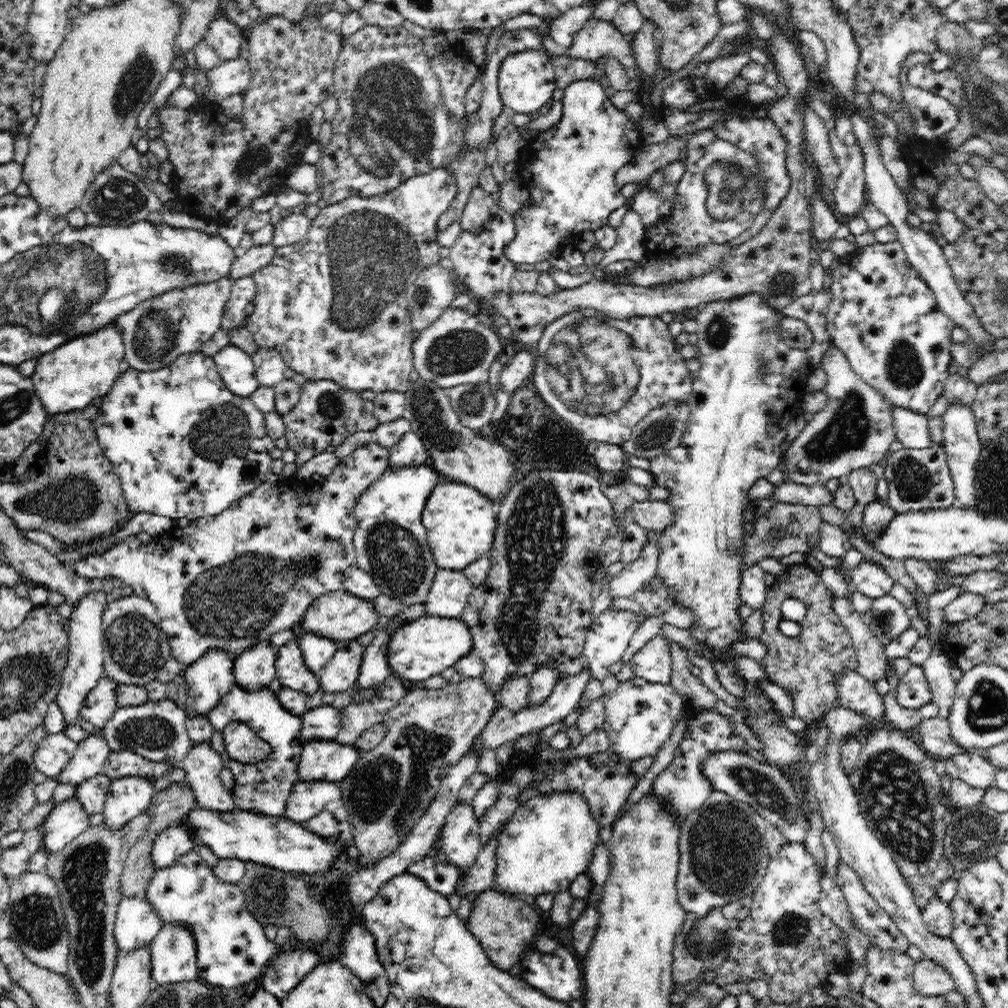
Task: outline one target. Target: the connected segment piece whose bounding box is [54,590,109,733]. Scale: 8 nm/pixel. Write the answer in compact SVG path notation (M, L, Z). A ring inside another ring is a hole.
M102 590L96 592L96 594L90 594L84 600L80 600L80 604L74 607L72 616L69 619L68 666L64 670L61 688L54 701L58 705L58 709L62 711L62 719L64 719L64 730L62 730L62 733L68 727L79 725L80 711L84 701L105 675L103 671L104 630L102 628L102 616L109 601L108 595Z

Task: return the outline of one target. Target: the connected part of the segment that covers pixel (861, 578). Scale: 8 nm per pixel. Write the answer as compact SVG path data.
M862 560L851 572L856 591L872 599L888 595L895 584L880 565Z

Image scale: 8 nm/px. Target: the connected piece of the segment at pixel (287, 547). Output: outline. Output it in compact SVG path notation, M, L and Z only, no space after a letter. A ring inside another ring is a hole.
M371 443L361 446L354 450L351 455L339 459L336 468L332 468L332 472L324 477L324 484L320 486L320 490L314 490L312 496L308 496L308 488L296 488L296 498L294 498L294 484L292 488L280 488L280 483L264 482L257 486L252 492L235 500L226 510L220 514L211 517L204 517L191 521L184 527L175 526L161 535L154 536L148 543L141 542L134 535L125 538L123 542L112 546L102 554L90 554L82 557L74 562L64 563L72 568L79 576L86 580L113 578L117 584L129 586L133 590L133 595L146 598L155 608L160 618L160 626L168 635L171 646L172 656L179 660L185 667L194 664L201 656L212 649L220 649L226 651L232 659L241 655L244 651L250 650L256 643L268 641L269 637L276 632L294 629L296 624L304 617L308 608L320 596L330 591L342 591L345 580L345 571L348 568L355 567L355 547L353 544L354 534L356 533L356 517L353 513L356 501L360 495L373 483L376 482L388 469L388 449L382 448L378 443Z

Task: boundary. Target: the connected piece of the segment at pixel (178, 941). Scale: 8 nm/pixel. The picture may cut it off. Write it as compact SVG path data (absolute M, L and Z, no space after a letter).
M164 925L148 945L154 985L198 979L196 941L184 925Z

